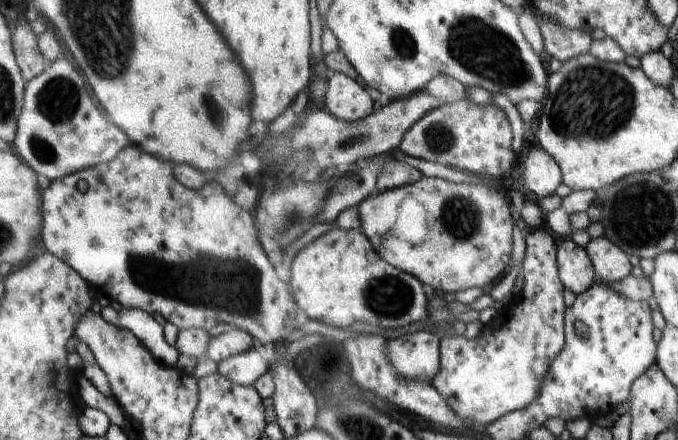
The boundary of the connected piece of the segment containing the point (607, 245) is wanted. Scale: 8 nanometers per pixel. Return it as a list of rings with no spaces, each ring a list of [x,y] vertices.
[[[605,236],[590,239],[585,251],[592,261],[597,278],[604,282],[619,281],[630,275],[629,256]]]

